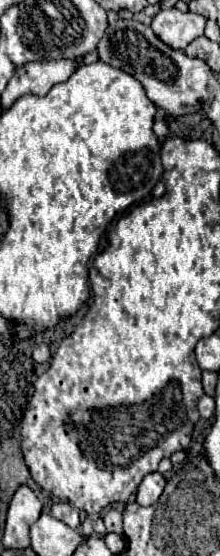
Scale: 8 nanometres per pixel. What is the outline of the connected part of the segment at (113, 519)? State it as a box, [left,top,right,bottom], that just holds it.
[103,509,123,533]

